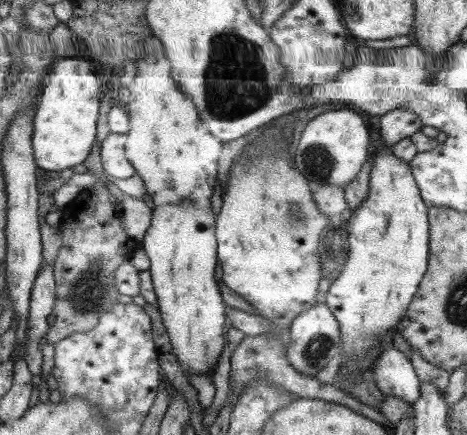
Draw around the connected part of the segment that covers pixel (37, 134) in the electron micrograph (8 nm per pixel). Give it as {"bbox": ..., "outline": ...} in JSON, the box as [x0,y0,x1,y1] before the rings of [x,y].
{"bbox":[32,58,102,173],"outline":[[[64,58],[53,63],[52,72],[44,79],[32,121],[33,156],[37,167],[60,173],[89,158],[96,144],[96,120],[102,96],[100,78],[90,62]]]}

